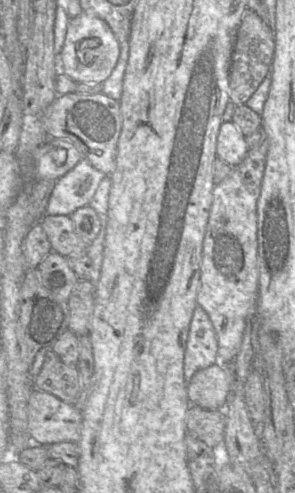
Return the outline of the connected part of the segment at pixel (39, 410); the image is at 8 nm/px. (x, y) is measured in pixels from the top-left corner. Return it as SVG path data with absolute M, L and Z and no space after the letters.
M34 387L28 402L28 434L42 446L78 443L82 412Z

